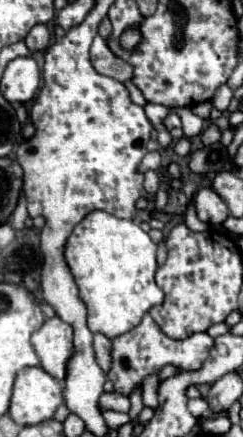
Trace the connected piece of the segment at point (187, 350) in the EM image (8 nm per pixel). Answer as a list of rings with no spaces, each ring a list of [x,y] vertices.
[[[147,313],[135,329],[111,339],[111,369],[107,373],[107,379],[113,381],[117,393],[131,395],[137,387],[141,387],[147,375],[159,373],[165,365],[177,365],[179,369],[187,369],[187,371],[201,369],[211,347],[213,347],[213,337],[209,337],[207,333],[193,333],[183,341],[175,341],[167,337]]]

